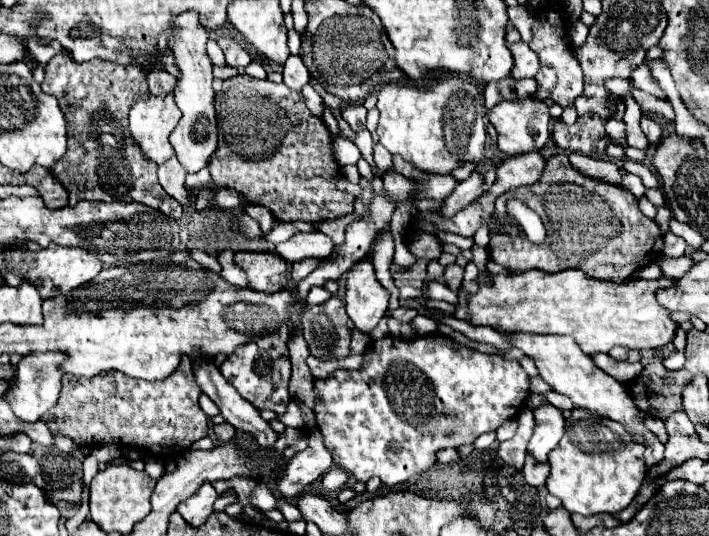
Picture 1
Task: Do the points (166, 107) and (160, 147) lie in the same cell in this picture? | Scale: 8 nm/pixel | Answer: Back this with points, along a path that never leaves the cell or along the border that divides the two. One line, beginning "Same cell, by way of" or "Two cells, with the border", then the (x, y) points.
Same cell, by way of (164, 127)

